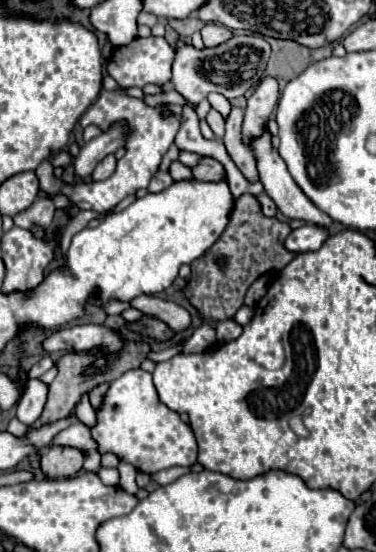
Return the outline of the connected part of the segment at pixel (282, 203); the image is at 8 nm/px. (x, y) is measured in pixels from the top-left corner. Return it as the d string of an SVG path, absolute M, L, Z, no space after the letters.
M263 133L259 139L253 141L251 145L255 157L257 157L257 171L259 171L259 181L265 187L265 193L275 201L277 209L287 217L287 219L299 219L305 221L309 225L317 225L317 227L331 227L333 219L329 215L325 215L321 209L317 209L317 205L313 205L309 201L309 197L299 189L299 185L293 181L293 177L287 171L285 161L279 157L279 153L271 147L271 133Z

